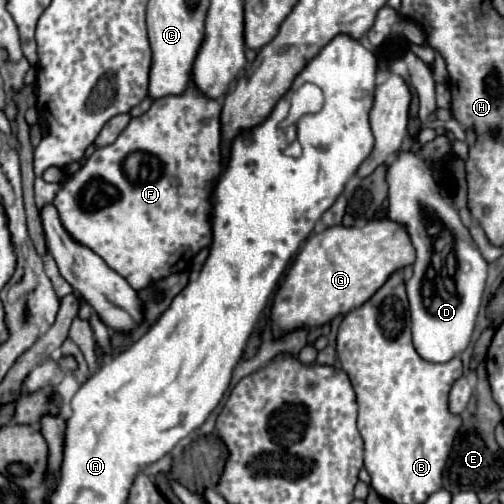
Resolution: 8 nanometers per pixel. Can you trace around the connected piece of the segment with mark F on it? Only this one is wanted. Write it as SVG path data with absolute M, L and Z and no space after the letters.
M190 78L188 88L180 94L180 96L166 96L166 98L158 98L154 100L154 104L150 106L150 110L146 114L142 114L140 118L132 118L130 124L124 128L124 132L116 138L114 144L108 144L104 148L98 148L84 164L84 168L80 168L70 180L64 182L64 186L56 192L54 198L54 206L60 212L60 220L64 224L64 228L70 232L70 236L74 240L78 240L80 244L88 246L90 250L94 250L112 270L116 270L120 276L126 278L126 282L134 288L146 288L152 280L160 280L172 272L180 272L180 270L188 270L192 258L206 248L212 242L212 232L210 232L210 192L212 186L216 182L216 178L222 172L222 124L220 124L220 114L222 114L222 104L218 100L212 100L208 96L204 96L194 80Z

